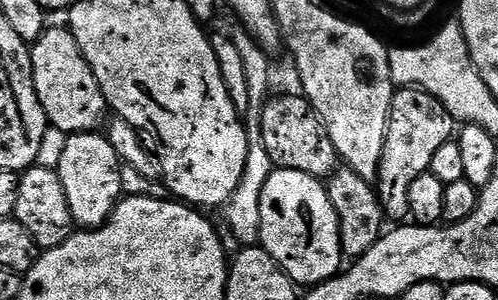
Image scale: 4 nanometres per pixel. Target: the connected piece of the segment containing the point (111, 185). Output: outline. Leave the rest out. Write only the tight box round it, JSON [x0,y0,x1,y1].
[57,131,122,229]

